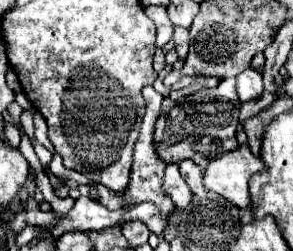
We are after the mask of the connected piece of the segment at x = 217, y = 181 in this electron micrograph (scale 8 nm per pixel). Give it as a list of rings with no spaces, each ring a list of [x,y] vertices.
[[[243,144],[239,150],[209,162],[203,172],[203,184],[207,190],[223,196],[237,208],[249,208],[247,182],[259,170],[263,170],[263,162],[249,150],[247,144]]]

